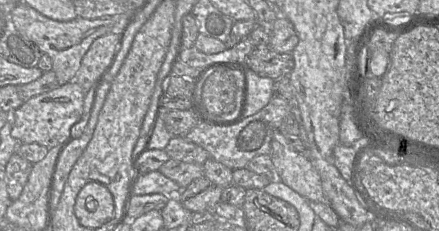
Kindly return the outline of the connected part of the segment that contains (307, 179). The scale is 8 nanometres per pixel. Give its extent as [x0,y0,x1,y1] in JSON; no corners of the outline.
[270,131,328,203]

